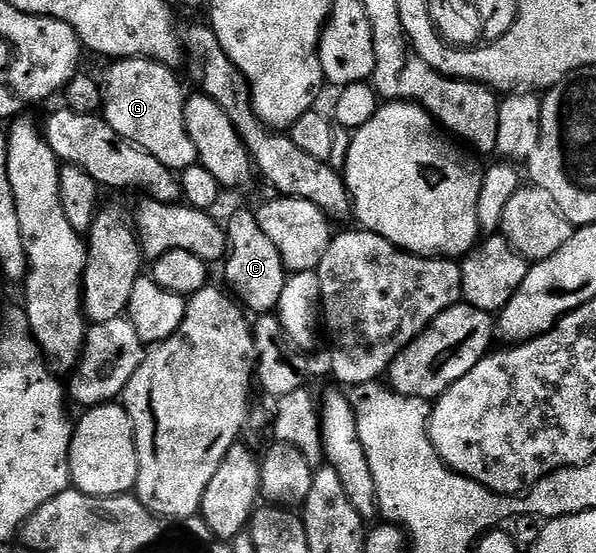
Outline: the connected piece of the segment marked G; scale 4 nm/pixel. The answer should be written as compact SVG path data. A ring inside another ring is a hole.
M117 59L101 79L101 115L123 139L152 154L174 173L196 166L199 151L185 129L183 87L176 72L152 59Z

